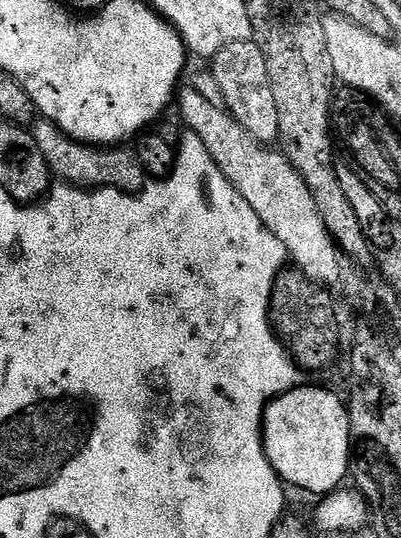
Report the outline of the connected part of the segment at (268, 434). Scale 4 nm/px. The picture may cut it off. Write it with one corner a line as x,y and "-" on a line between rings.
293,386
279,398
274,398
266,406
266,414
262,418
262,441
266,444
266,455
283,483
299,486
310,494
325,496
333,494
335,490
347,481
352,470
352,446
350,450
352,429
350,426
350,412
347,403
338,394
325,390
322,386

